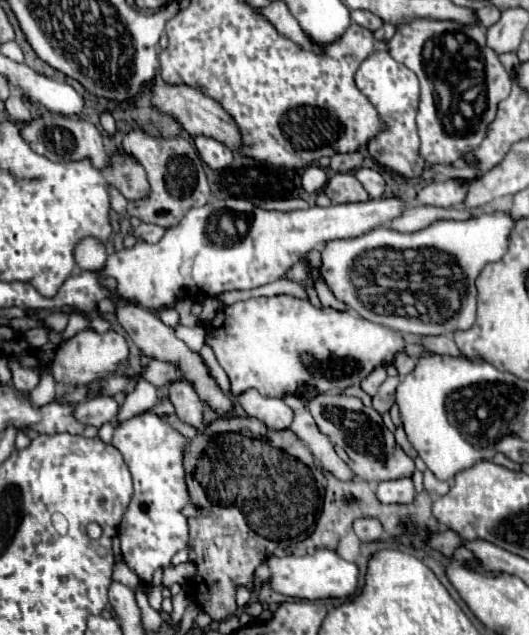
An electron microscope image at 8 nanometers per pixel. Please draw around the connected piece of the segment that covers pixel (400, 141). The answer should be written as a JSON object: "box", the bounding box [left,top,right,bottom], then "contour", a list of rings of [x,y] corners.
{"box":[355,47,423,177],"contour":[[[377,47],[377,51],[367,57],[367,61],[363,61],[363,65],[357,69],[355,73],[355,83],[359,85],[359,89],[369,97],[369,101],[379,109],[379,115],[383,117],[383,121],[387,123],[387,129],[383,129],[383,133],[379,133],[379,137],[371,139],[367,145],[367,151],[373,159],[377,159],[379,163],[387,165],[393,171],[399,171],[405,177],[417,175],[423,169],[423,159],[419,157],[419,135],[417,135],[417,125],[415,125],[415,113],[417,113],[417,105],[419,105],[419,81],[415,77],[415,73],[411,69],[407,69],[403,63],[395,61],[387,49],[379,51],[381,47]]]}

